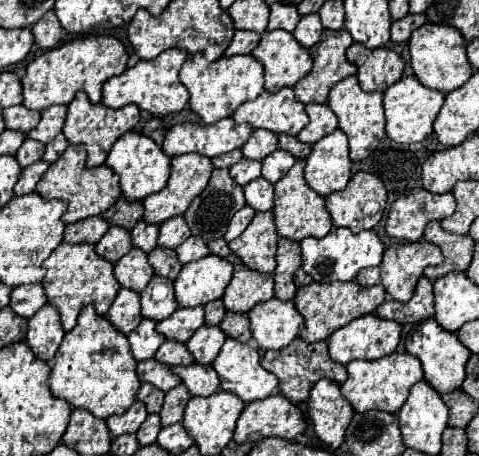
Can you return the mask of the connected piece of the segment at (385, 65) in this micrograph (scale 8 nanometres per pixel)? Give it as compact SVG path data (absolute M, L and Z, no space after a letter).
M352 43L346 51L350 63L358 67L358 83L364 91L380 91L384 93L390 85L394 85L404 71L404 61L392 49L366 49L360 43Z

